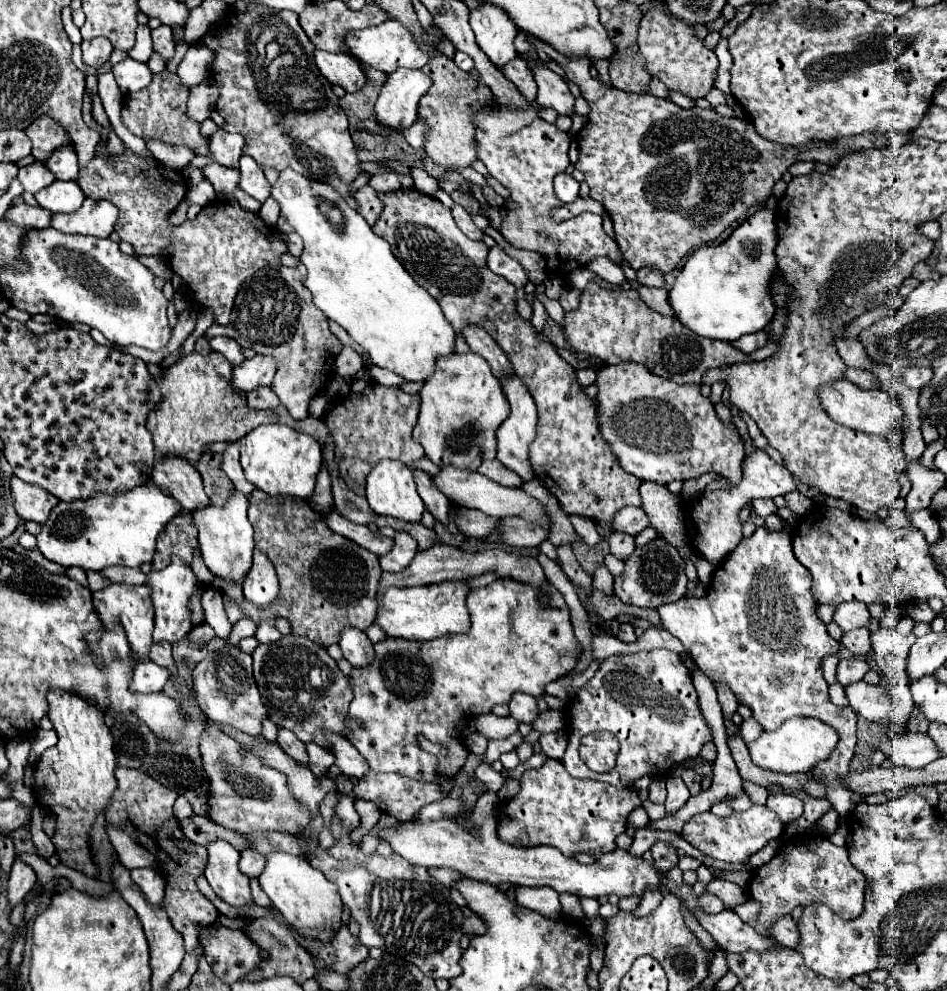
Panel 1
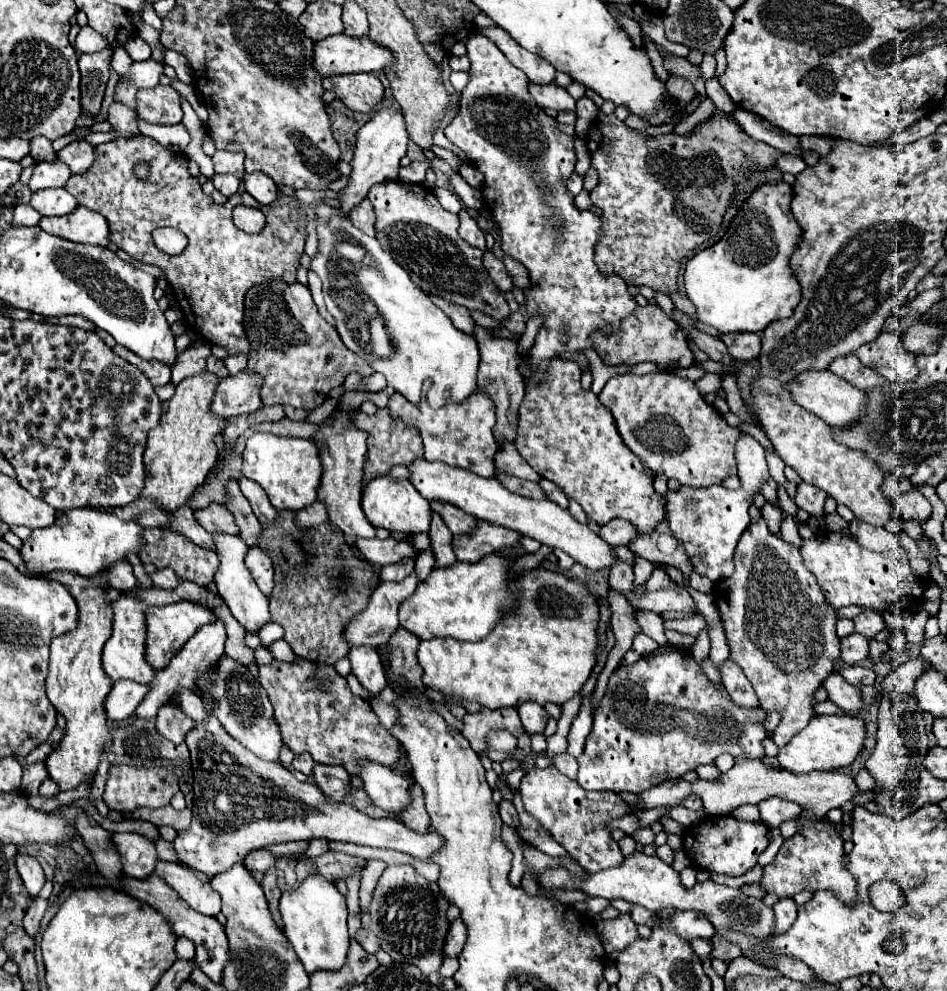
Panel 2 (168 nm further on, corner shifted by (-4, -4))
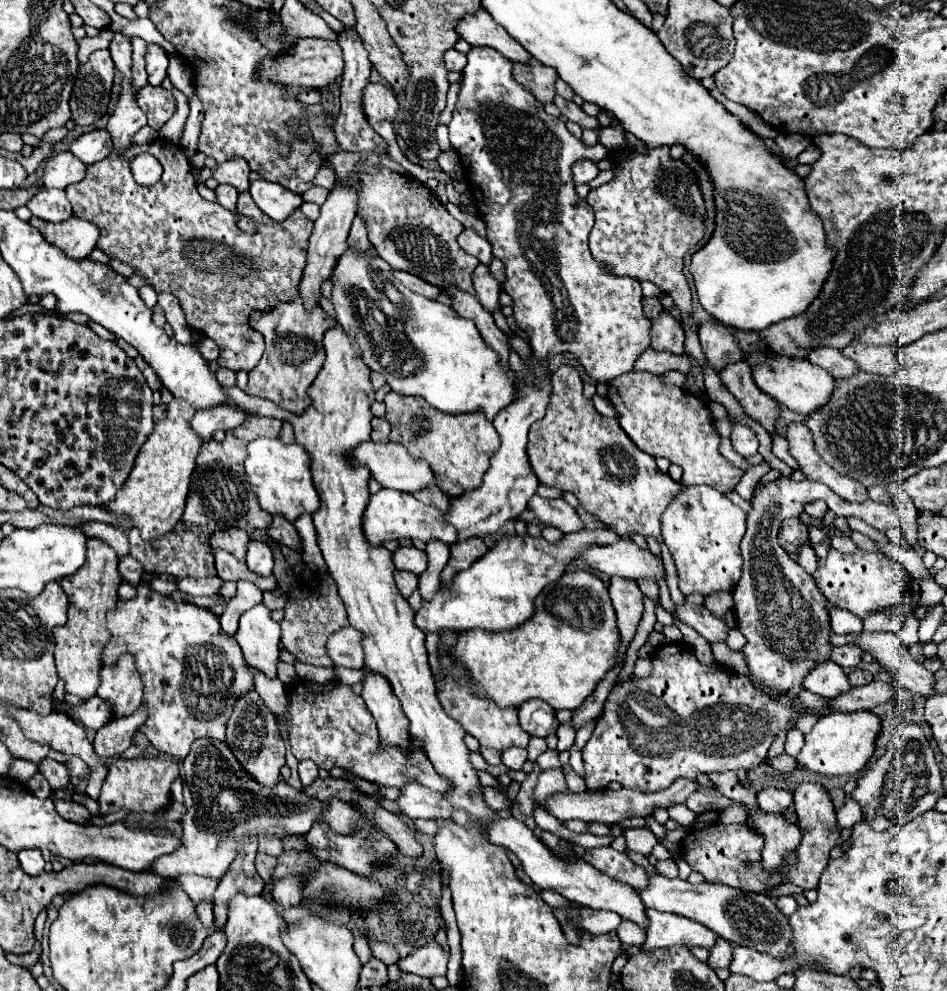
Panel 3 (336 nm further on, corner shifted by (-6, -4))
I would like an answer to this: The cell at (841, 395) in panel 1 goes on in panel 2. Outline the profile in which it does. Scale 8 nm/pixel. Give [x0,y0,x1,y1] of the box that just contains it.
[786,371,866,427]

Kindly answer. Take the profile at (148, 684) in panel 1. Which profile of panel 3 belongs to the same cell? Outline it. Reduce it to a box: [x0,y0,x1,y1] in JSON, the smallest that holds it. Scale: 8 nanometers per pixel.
[52,695,114,731]

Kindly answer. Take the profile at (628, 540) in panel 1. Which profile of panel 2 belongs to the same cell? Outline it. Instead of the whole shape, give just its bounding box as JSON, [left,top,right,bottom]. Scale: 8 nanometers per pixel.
[608,561,634,597]

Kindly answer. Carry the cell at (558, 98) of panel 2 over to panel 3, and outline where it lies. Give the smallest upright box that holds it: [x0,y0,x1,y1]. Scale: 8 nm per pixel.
[554,95,598,129]

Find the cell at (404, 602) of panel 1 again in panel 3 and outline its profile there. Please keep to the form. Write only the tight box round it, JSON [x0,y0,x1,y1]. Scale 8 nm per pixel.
[414,529,620,633]

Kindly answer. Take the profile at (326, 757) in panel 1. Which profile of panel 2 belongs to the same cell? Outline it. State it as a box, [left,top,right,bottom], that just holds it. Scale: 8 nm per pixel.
[314,763,352,801]

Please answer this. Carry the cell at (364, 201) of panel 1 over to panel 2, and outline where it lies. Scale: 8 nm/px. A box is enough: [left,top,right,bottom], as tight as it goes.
[350,199,374,235]

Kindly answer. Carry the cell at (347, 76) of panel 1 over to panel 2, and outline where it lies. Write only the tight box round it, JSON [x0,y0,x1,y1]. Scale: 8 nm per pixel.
[322,73,384,113]

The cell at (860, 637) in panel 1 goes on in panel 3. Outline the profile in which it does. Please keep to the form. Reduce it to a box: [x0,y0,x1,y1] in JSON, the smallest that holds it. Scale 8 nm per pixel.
[832,645,862,667]

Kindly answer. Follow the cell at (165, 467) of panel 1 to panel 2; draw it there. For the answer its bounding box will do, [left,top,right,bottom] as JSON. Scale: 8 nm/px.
[196,503,240,535]

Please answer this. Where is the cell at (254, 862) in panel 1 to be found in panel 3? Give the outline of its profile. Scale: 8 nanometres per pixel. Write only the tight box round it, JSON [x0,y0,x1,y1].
[258,837,282,857]

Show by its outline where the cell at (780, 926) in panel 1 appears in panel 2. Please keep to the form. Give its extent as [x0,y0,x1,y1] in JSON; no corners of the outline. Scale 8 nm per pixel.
[772,899,796,935]

